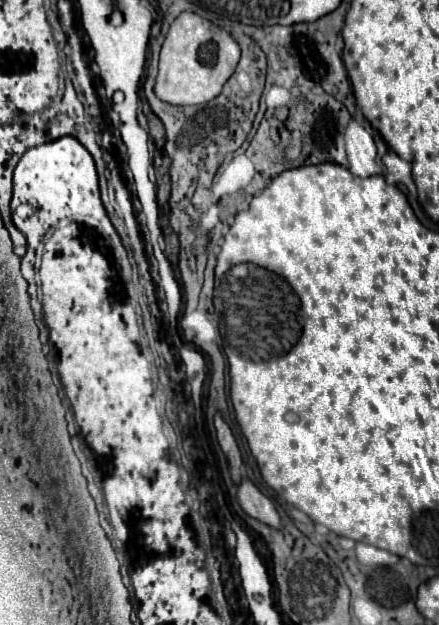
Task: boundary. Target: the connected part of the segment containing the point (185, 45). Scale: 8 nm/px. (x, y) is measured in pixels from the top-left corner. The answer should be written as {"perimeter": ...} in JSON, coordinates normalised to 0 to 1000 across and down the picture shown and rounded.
{"perimeter":[[[415,19],[378,54],[364,83],[364,112],[355,125],[351,147],[364,160],[387,166],[460,166],[483,160],[528,122],[547,93],[547,74],[538,64],[501,42],[442,22]]]}

